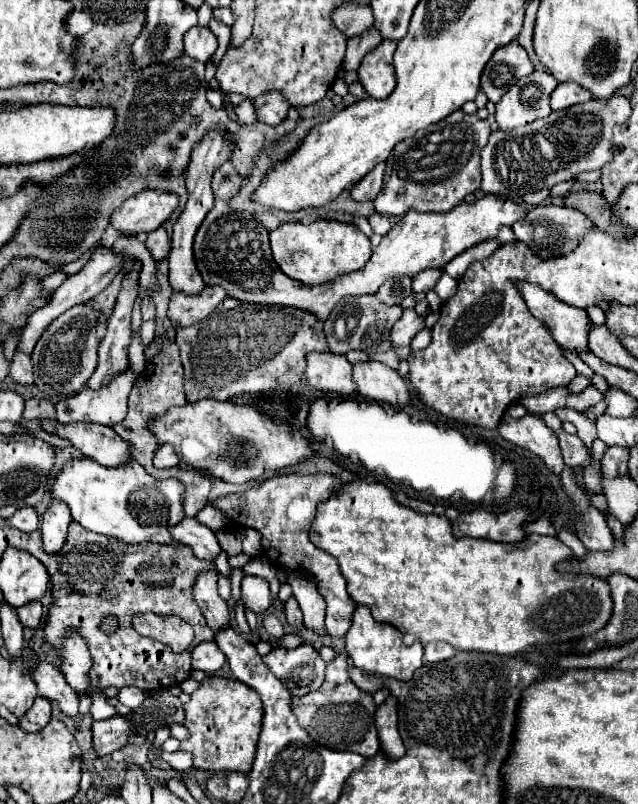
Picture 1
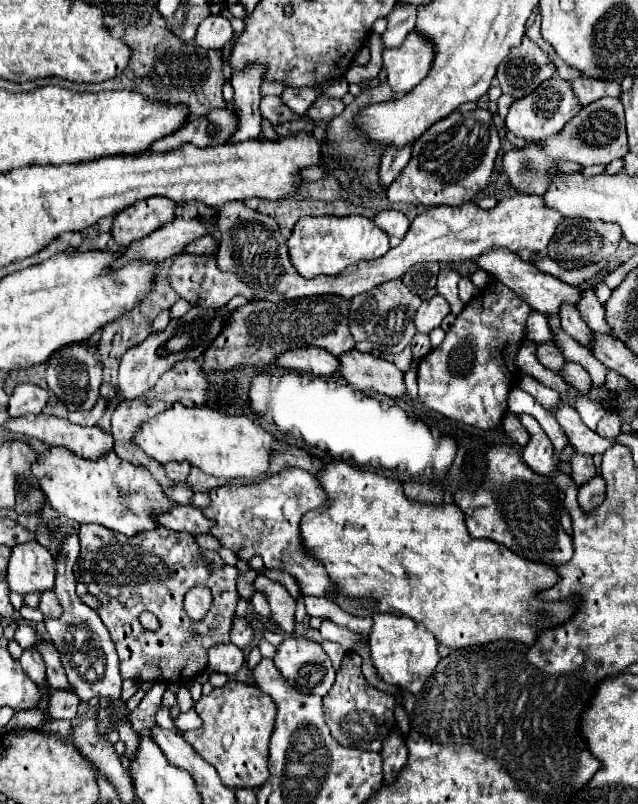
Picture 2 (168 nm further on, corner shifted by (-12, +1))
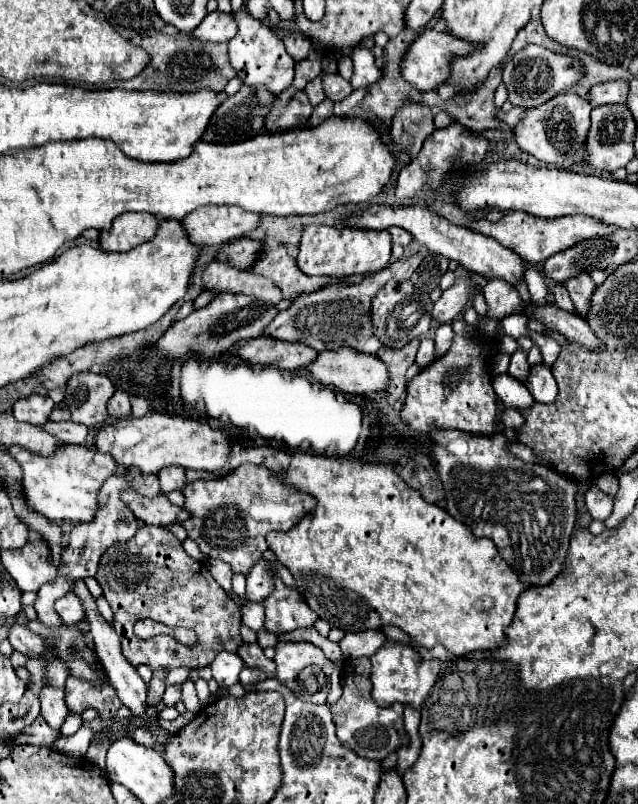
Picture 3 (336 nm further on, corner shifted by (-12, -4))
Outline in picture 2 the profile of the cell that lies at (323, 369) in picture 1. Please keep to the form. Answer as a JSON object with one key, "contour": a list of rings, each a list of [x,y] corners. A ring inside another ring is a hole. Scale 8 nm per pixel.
{"contour":[[[294,348],[276,356],[276,364],[282,368],[310,372],[314,376],[332,376],[340,366],[336,356],[324,348]]]}

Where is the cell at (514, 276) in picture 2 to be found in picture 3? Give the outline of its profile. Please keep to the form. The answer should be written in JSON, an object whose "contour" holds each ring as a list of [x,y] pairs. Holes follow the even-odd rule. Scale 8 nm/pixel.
{"contour":[[[372,205],[372,207],[366,207],[366,209],[358,209],[348,219],[348,225],[352,225],[352,227],[366,227],[366,229],[388,229],[388,227],[396,225],[396,227],[402,227],[408,233],[412,233],[412,237],[420,245],[428,247],[430,251],[458,261],[468,273],[476,273],[476,275],[482,275],[486,279],[496,279],[498,277],[498,279],[504,279],[506,283],[510,283],[512,287],[516,287],[524,279],[524,271],[526,271],[524,261],[512,249],[500,245],[492,237],[484,237],[484,235],[480,235],[476,231],[470,231],[466,227],[452,225],[444,217],[424,209],[420,205],[410,205],[410,207]]]}

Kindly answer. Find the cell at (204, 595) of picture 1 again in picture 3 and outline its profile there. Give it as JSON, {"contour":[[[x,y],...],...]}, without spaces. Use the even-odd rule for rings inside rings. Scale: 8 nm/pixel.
{"contour":[[[242,643],[238,647],[238,655],[244,659],[244,663],[248,667],[260,667],[260,669],[264,669],[268,673],[268,677],[274,675],[274,671],[276,671],[276,665],[270,659],[264,657],[262,647],[258,643]]]}

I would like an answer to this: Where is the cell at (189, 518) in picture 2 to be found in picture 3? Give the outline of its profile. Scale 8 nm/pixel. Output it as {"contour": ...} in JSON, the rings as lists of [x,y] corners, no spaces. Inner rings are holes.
{"contour":[[[126,491],[126,493],[122,493],[122,501],[132,509],[136,519],[142,519],[148,525],[170,527],[176,523],[184,523],[190,517],[190,513],[186,509],[172,505],[166,499],[166,495],[148,499],[148,497],[140,497],[138,493]]]}

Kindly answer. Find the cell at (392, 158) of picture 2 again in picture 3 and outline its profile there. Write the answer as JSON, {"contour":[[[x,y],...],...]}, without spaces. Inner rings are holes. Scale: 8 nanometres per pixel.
{"contour":[[[406,105],[394,117],[390,137],[392,141],[408,153],[408,159],[414,159],[426,137],[434,131],[434,115],[428,107],[422,105]]]}

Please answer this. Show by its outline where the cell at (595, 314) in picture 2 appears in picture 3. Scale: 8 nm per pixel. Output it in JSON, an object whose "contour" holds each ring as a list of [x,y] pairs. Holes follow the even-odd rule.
{"contour":[[[580,275],[580,277],[572,277],[568,283],[566,283],[566,289],[570,293],[570,299],[574,301],[574,307],[576,307],[576,313],[580,317],[586,317],[588,311],[590,311],[590,299],[592,299],[592,291],[596,289],[594,281],[590,279],[590,275]]]}

